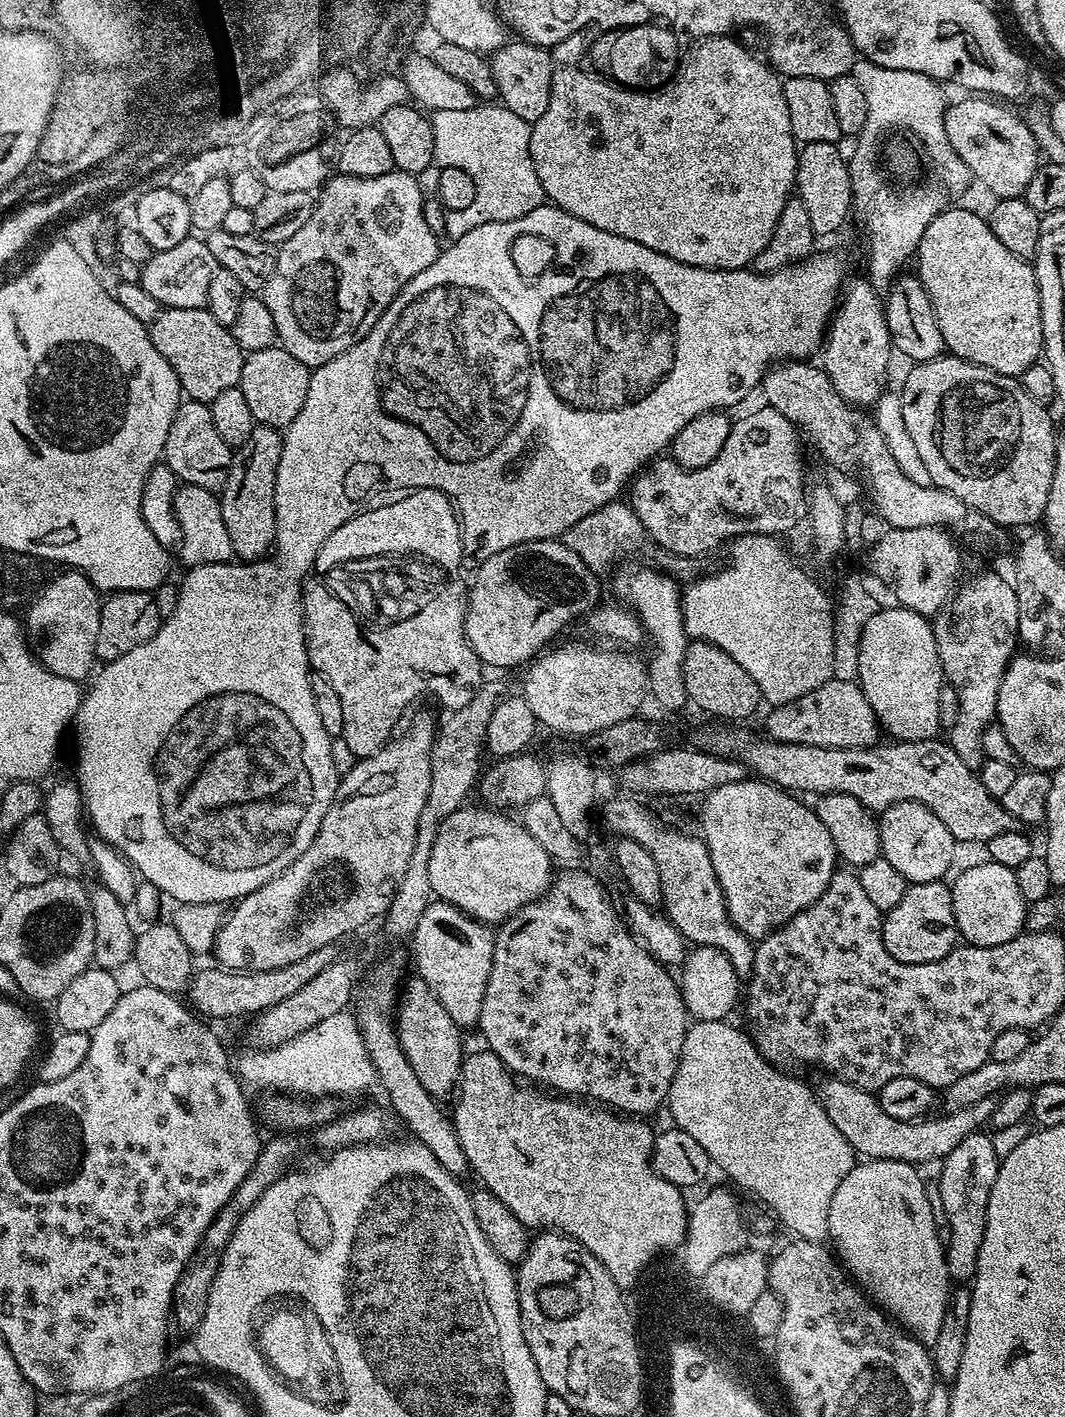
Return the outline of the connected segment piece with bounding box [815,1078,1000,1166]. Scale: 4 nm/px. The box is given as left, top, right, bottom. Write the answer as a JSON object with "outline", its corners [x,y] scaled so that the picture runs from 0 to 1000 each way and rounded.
{"outline":[[[777,761],[771,768],[765,769],[766,775],[772,783],[776,783],[776,789],[783,792],[787,800],[798,806],[800,812],[805,817],[816,819],[846,819],[857,823],[871,821],[874,819],[885,819],[892,812],[897,812],[900,806],[911,800],[921,798],[929,793],[936,782],[939,773],[922,775],[922,778],[915,778],[915,781],[907,781],[907,783],[886,785],[883,789],[865,789],[862,790],[844,790],[836,789],[832,783],[828,783],[825,776],[820,771],[811,771],[806,766],[796,765],[793,762]]]}

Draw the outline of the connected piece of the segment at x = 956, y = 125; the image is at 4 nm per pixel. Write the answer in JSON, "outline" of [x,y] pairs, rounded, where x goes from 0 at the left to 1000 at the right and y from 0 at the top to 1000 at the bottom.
{"outline":[[[905,69],[899,73],[891,73],[886,78],[887,100],[900,112],[902,117],[914,128],[916,127],[935,141],[949,141],[957,139],[962,131],[973,122],[975,114],[958,97],[949,85],[939,80],[926,69]]]}

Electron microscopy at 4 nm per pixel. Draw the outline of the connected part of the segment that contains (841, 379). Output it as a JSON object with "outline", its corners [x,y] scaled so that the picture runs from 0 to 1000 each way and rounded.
{"outline":[[[814,197],[800,198],[792,201],[785,219],[777,229],[772,243],[772,259],[782,270],[783,275],[801,287],[822,286],[831,277],[830,267],[834,265],[834,256],[839,252],[836,233],[832,230],[830,215],[825,207]]]}

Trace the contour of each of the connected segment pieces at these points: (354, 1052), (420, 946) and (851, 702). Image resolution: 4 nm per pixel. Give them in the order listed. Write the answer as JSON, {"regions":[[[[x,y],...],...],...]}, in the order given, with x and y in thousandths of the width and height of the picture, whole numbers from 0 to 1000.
{"regions":[[[[327,713],[314,716],[314,718],[306,718],[306,721],[299,721],[299,724],[295,724],[291,727],[280,730],[280,733],[272,733],[269,735],[265,735],[259,740],[236,742],[226,747],[225,754],[223,751],[224,761],[227,763],[228,767],[233,769],[236,769],[236,768],[252,768],[248,769],[254,769],[259,772],[273,772],[278,775],[316,775],[315,773],[331,773],[333,771],[342,771],[348,765],[352,766],[354,764],[353,756],[347,749],[347,745],[344,744],[344,740],[339,734],[338,725],[334,723],[333,716]]],[[[407,634],[387,657],[385,667],[391,677],[390,688],[404,696],[408,704],[415,707],[419,716],[426,718],[433,727],[446,726],[451,721],[453,704],[456,700],[462,677],[464,658],[461,654],[443,649],[418,635]]],[[[782,478],[737,497],[730,497],[717,508],[720,522],[730,525],[756,525],[773,528],[817,528],[823,524],[824,512],[807,482]]]]}

